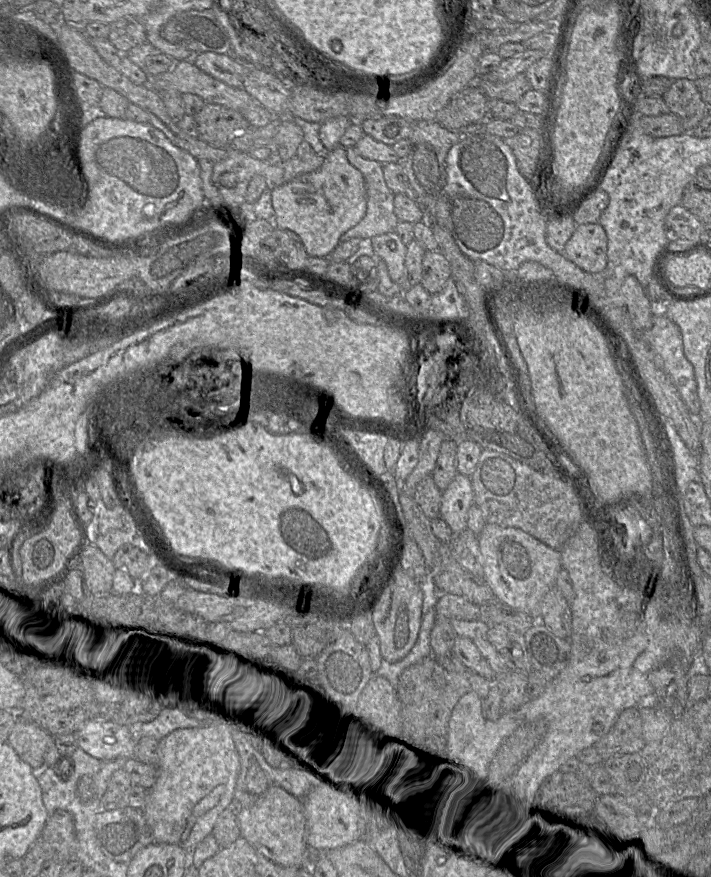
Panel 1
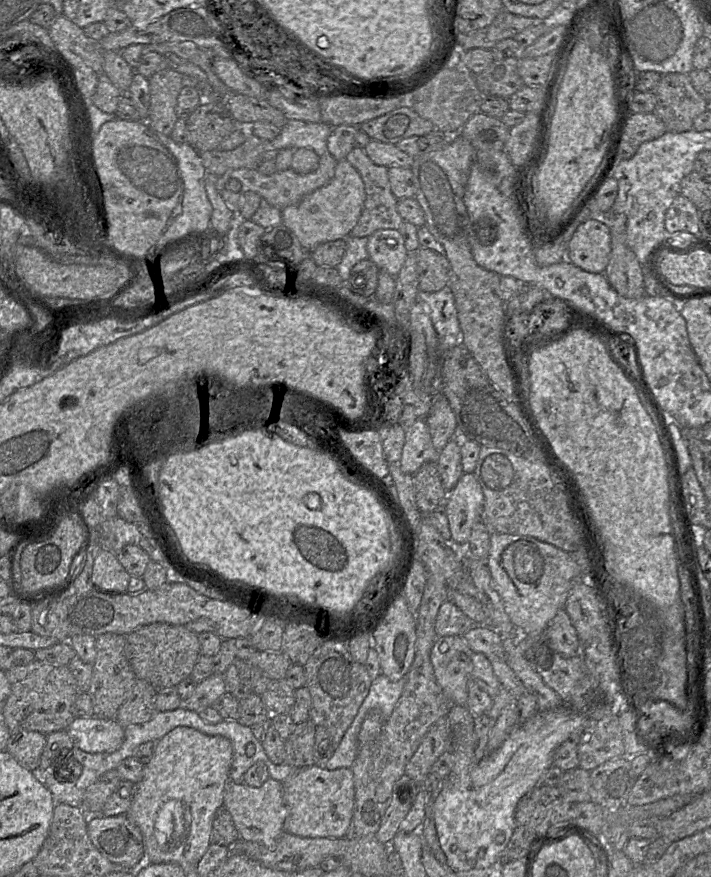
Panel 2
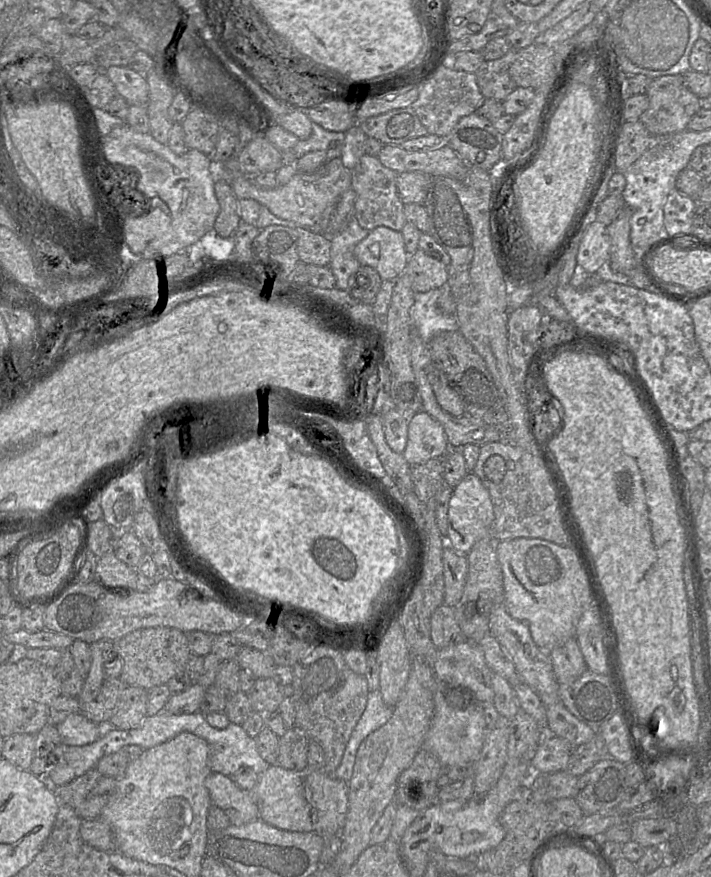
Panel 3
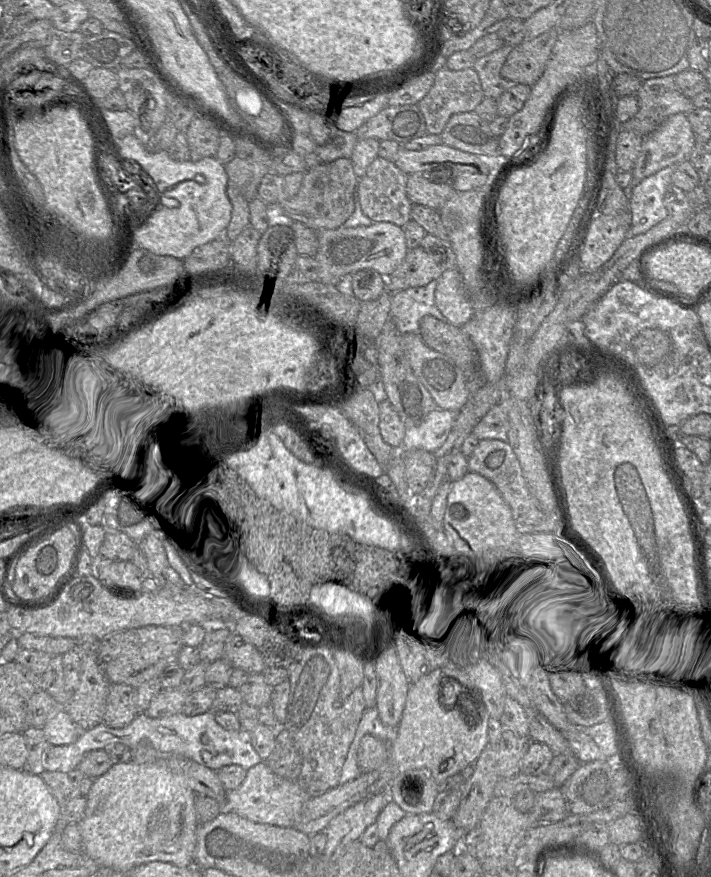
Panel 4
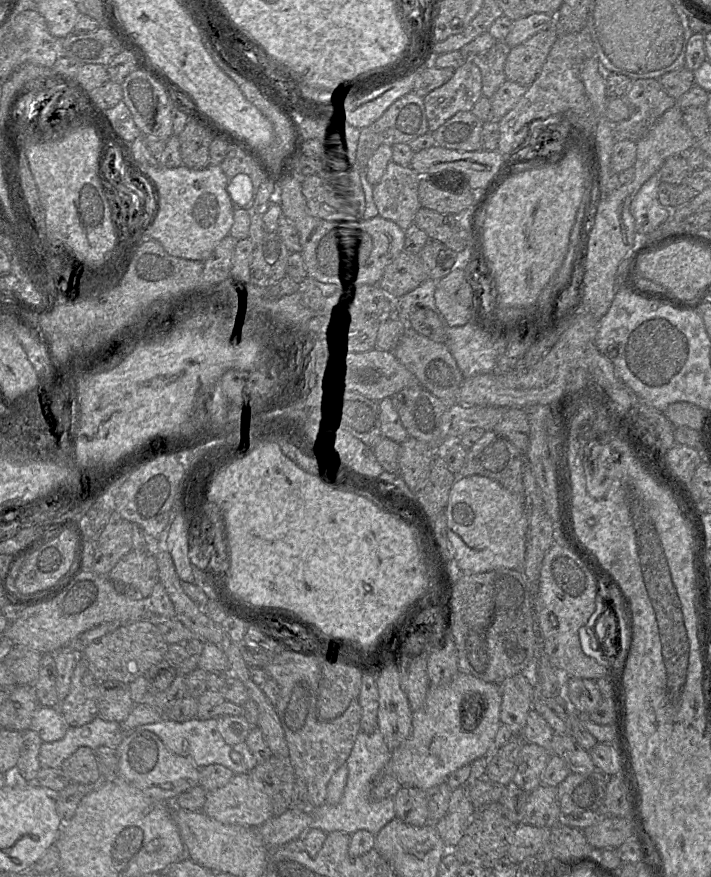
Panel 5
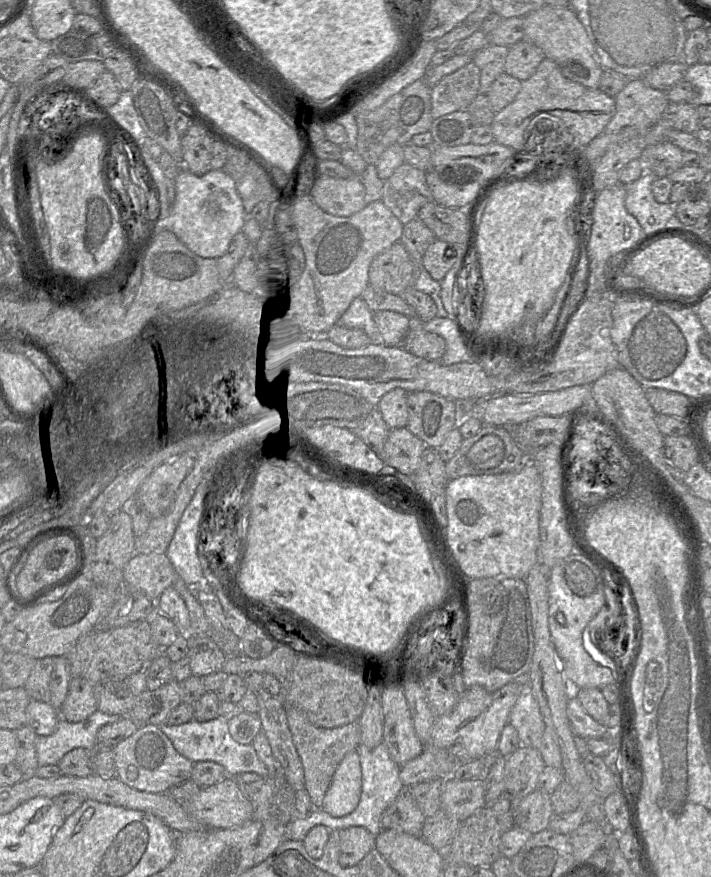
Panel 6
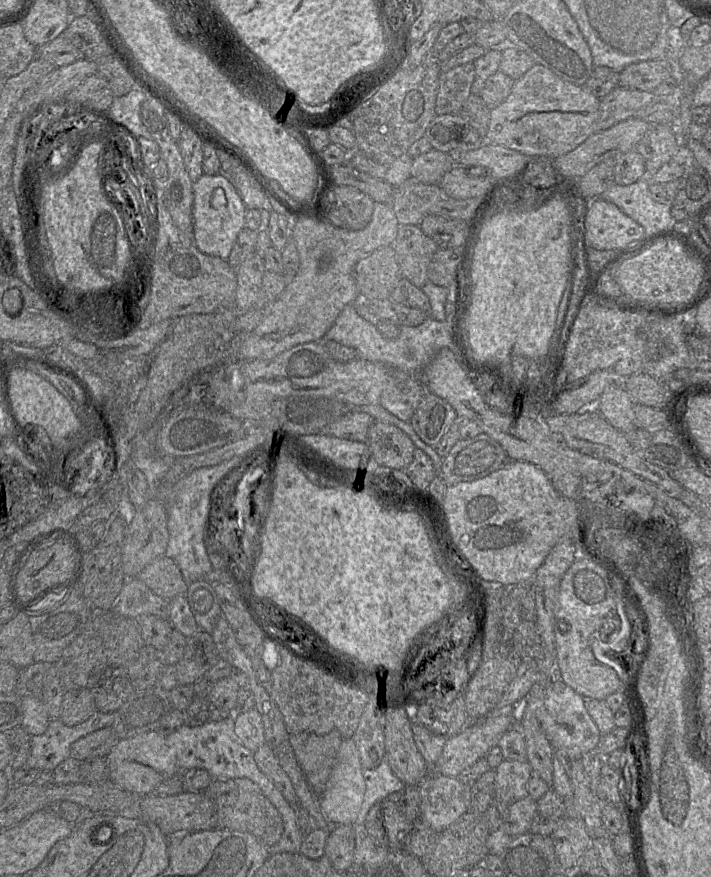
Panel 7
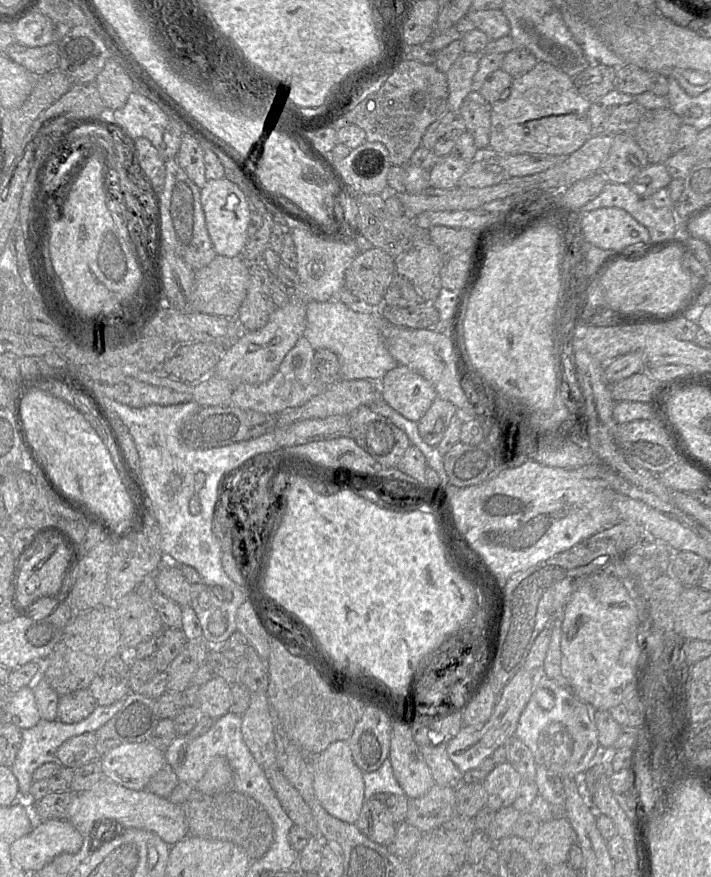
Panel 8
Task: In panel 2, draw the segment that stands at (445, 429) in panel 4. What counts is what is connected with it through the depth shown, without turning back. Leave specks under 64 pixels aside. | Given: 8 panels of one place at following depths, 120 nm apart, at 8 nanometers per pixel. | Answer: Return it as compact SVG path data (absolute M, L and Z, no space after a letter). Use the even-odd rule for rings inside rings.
M416 419L402 426L405 431L405 443L399 461L402 472L414 475L425 463L437 464L439 452L433 447L425 419Z

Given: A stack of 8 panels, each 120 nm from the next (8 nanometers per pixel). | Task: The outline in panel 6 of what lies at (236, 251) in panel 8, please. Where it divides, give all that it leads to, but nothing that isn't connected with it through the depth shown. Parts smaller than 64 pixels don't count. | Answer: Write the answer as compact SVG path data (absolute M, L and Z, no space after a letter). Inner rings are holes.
M186 168L180 169L174 178L176 198L168 217L168 229L196 255L203 258L218 259L228 250L233 237L242 232L244 223L251 219L251 213L246 214L241 199L236 191L233 179L223 170L210 170L202 176L191 173Z

